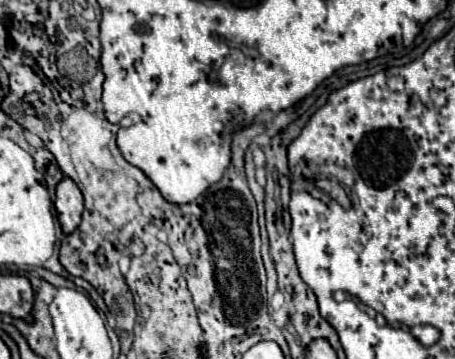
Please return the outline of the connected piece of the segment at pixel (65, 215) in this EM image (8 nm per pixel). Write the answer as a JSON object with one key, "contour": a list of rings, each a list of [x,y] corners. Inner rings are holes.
{"contour":[[[64,177],[56,187],[56,211],[64,235],[74,233],[84,211],[84,199],[70,177]]]}

